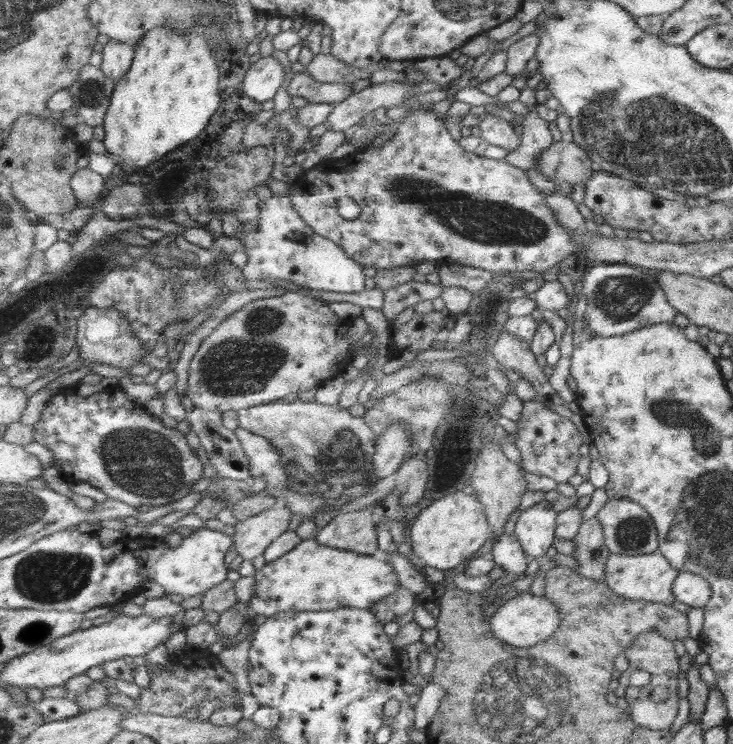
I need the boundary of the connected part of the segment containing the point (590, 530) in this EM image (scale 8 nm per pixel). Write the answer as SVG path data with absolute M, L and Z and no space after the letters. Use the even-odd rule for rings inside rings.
M597 517L583 520L577 535L571 540L576 547L571 556L579 564L578 574L584 578L591 578L603 582L603 566L610 554L602 540L601 525Z

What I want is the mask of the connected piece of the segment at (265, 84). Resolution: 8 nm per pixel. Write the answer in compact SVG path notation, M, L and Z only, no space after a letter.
M272 56L261 58L251 64L244 76L244 94L259 104L273 101L277 90L285 82L286 74L283 66L278 65Z

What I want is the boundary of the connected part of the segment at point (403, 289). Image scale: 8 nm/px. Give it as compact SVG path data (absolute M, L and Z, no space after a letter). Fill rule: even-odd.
M409 281L395 288L383 291L381 311L390 319L399 316L405 308L411 308L423 300L442 298L443 286L431 284L428 281Z

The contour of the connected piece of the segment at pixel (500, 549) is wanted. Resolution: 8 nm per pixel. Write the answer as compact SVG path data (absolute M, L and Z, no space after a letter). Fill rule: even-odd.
M503 533L498 540L491 543L491 558L494 559L494 562L506 573L512 573L519 577L523 576L527 559L519 547L519 540L515 533Z

